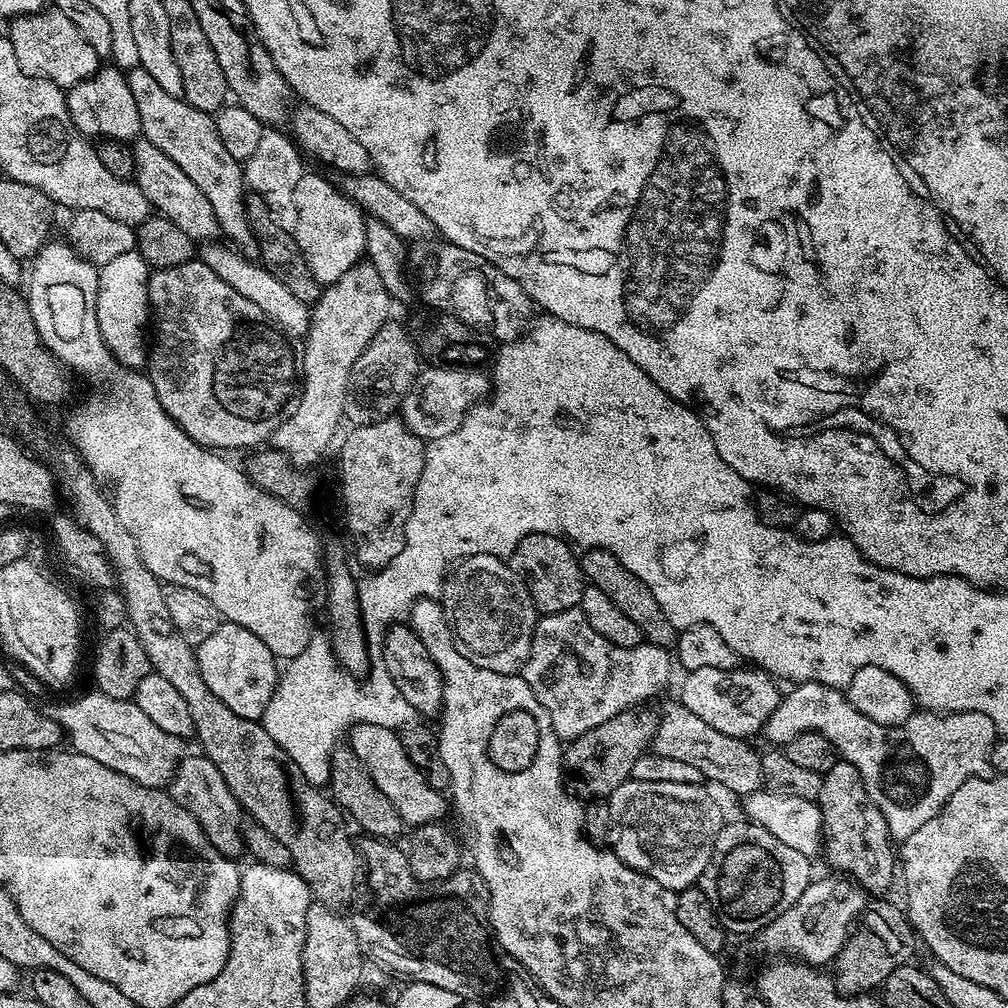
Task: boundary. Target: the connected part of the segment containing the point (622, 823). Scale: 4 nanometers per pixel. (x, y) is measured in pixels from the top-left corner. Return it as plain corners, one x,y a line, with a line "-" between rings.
628,779
614,790
607,798
610,808
610,841
611,851
628,868
638,870
654,882
662,882
662,886
677,893
683,888
691,888
704,875
706,866
714,854
714,844
718,842
718,834
724,829
726,817
720,804
707,792
707,787
699,784
683,784
682,782
638,782

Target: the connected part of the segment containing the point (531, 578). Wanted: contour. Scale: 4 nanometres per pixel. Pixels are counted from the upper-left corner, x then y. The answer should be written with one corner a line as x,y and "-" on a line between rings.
535,532
518,542
518,546
512,551
510,565
525,583
537,613
554,616
557,612
579,609
580,599
586,587
586,579
580,569
580,559
573,545
567,540
560,536

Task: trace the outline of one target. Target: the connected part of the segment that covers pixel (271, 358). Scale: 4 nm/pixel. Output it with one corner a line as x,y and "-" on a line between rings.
199,258
187,260
182,266
155,269
148,278
148,306
150,328
156,333
153,336
151,333
150,336
146,375
152,381
154,390
158,394
158,402
162,402
166,414
170,414
170,418
190,438
194,438
205,448
213,450
225,450
224,448
252,450
269,441
276,429
282,426
282,422
286,422
286,418
290,418
290,414
294,414
294,410
298,410
302,376
298,371
297,353
296,356
292,353
293,341
272,323
269,316
262,314
262,310
258,310
258,306
254,306
254,302
250,302
250,298
242,298
242,294
238,294
238,290
234,290
234,286
226,286
226,282
222,282
222,278
218,278
218,274
214,274
214,270
210,270
210,266
206,266

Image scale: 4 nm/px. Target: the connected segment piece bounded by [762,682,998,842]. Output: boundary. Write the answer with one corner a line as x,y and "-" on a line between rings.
806,682
788,689
781,695
774,714
764,723
762,736
769,740
769,745
783,746
790,743
798,734
817,732
836,747
839,759
850,762
862,774
862,782
866,786
866,794
882,810
882,818
886,818
886,826
890,830
893,841
902,842
920,829
925,822
930,822
934,814
946,806
950,794
958,790
968,780
983,780
993,775
992,748
996,745
998,733
994,722
986,718
986,714
977,712
929,712
917,711
906,722
898,726
878,726
866,714
858,714
841,689
822,686
818,682

